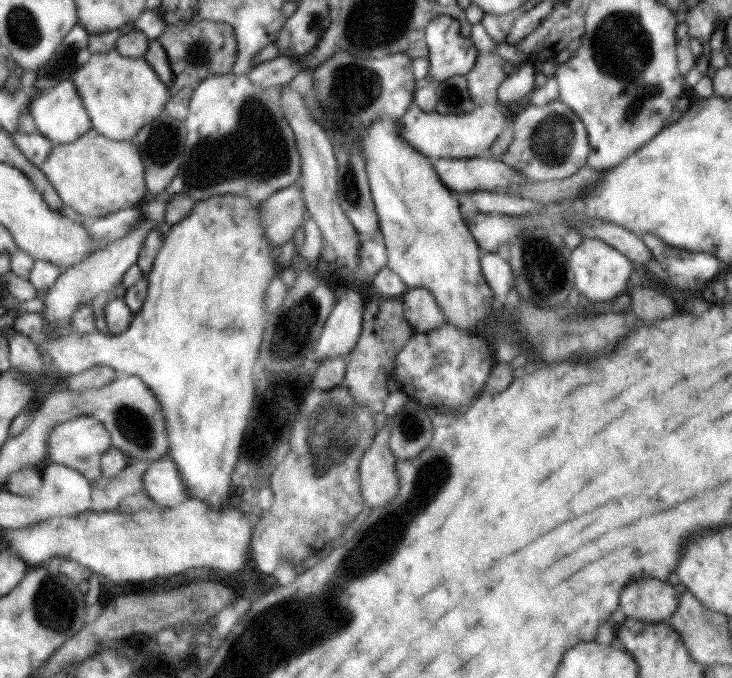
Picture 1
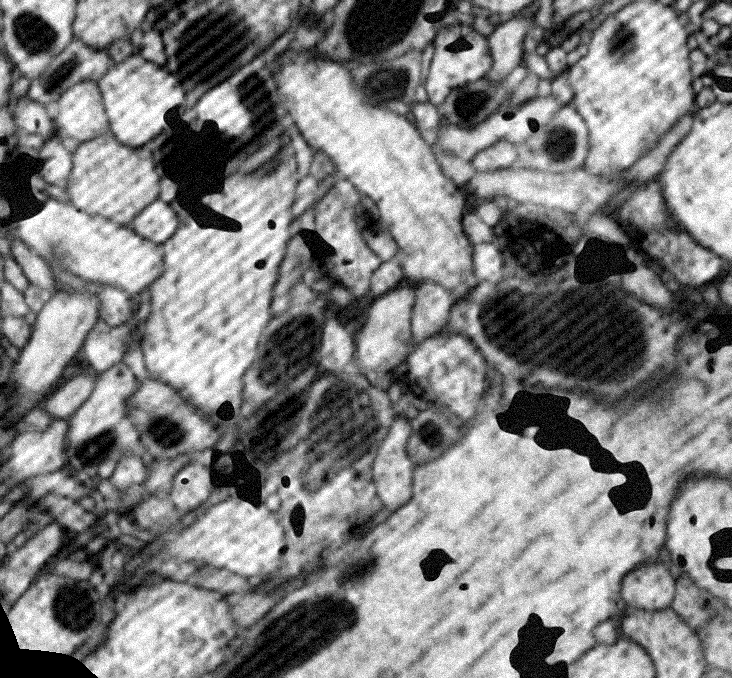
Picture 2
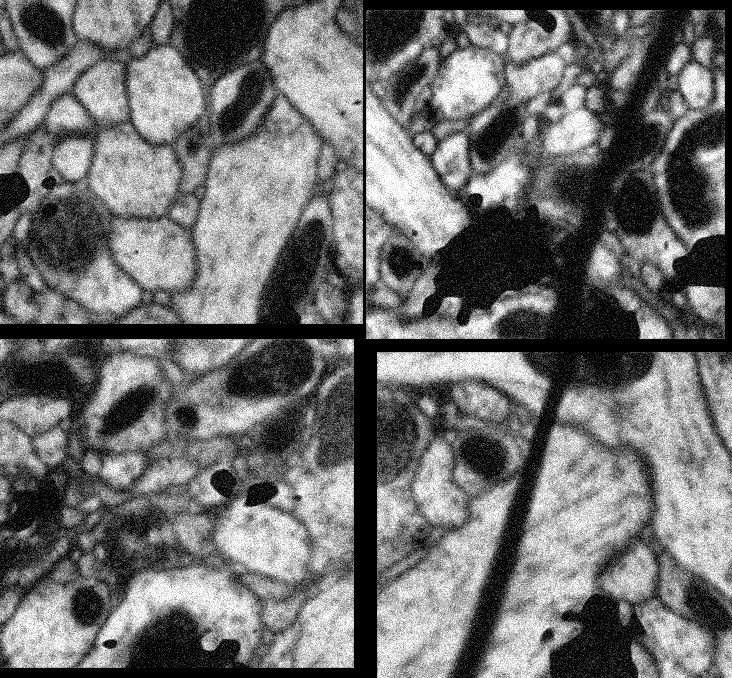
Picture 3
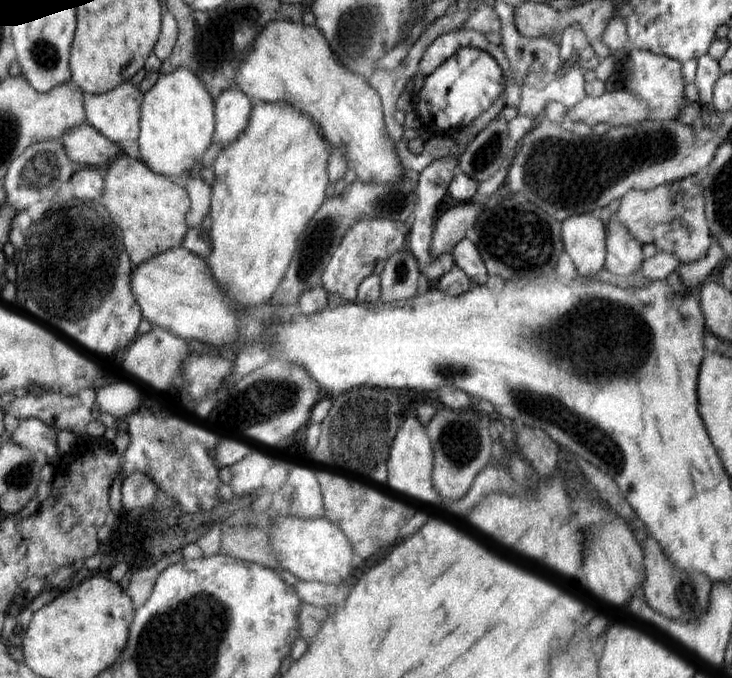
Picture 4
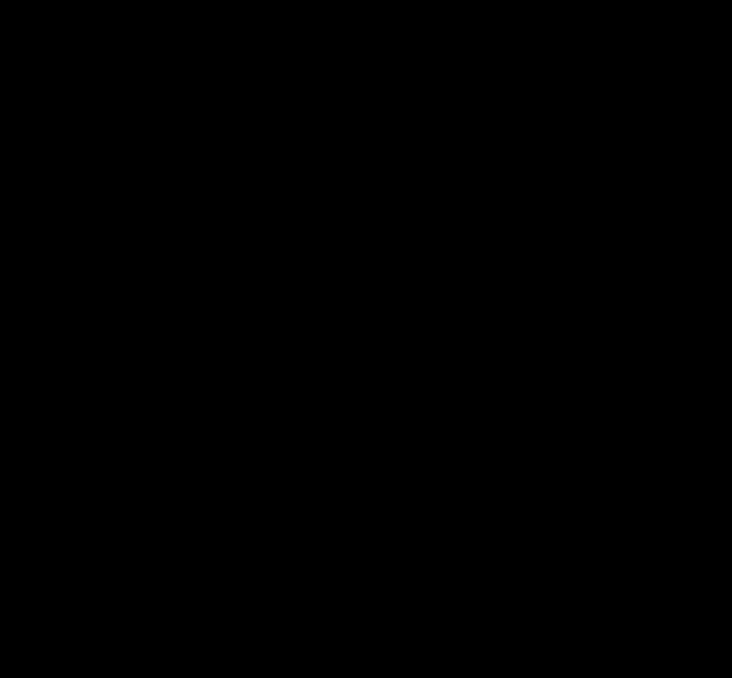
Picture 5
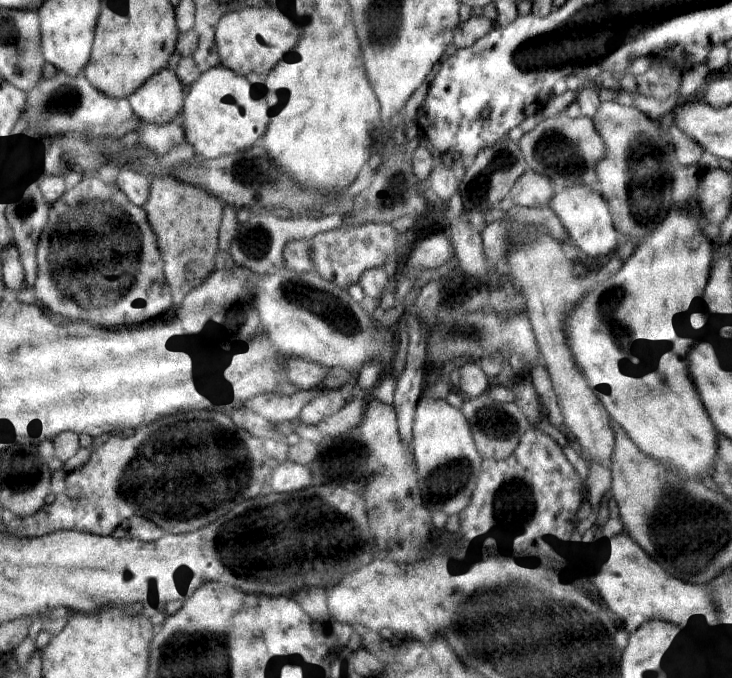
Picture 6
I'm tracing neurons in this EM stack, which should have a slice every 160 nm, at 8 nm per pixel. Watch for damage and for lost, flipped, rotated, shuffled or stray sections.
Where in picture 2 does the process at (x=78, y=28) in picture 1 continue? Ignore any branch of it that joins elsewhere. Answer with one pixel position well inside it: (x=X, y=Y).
(x=77, y=64)

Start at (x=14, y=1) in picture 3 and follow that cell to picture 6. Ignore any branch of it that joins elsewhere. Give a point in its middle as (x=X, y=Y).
(x=68, y=21)

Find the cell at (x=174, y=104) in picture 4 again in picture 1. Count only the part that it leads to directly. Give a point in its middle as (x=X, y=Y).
(x=123, y=94)

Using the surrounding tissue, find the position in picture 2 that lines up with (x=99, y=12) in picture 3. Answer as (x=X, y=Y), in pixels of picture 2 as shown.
(x=97, y=25)

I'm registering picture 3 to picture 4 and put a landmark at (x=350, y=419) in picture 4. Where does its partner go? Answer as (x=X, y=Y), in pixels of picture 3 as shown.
(x=383, y=424)

